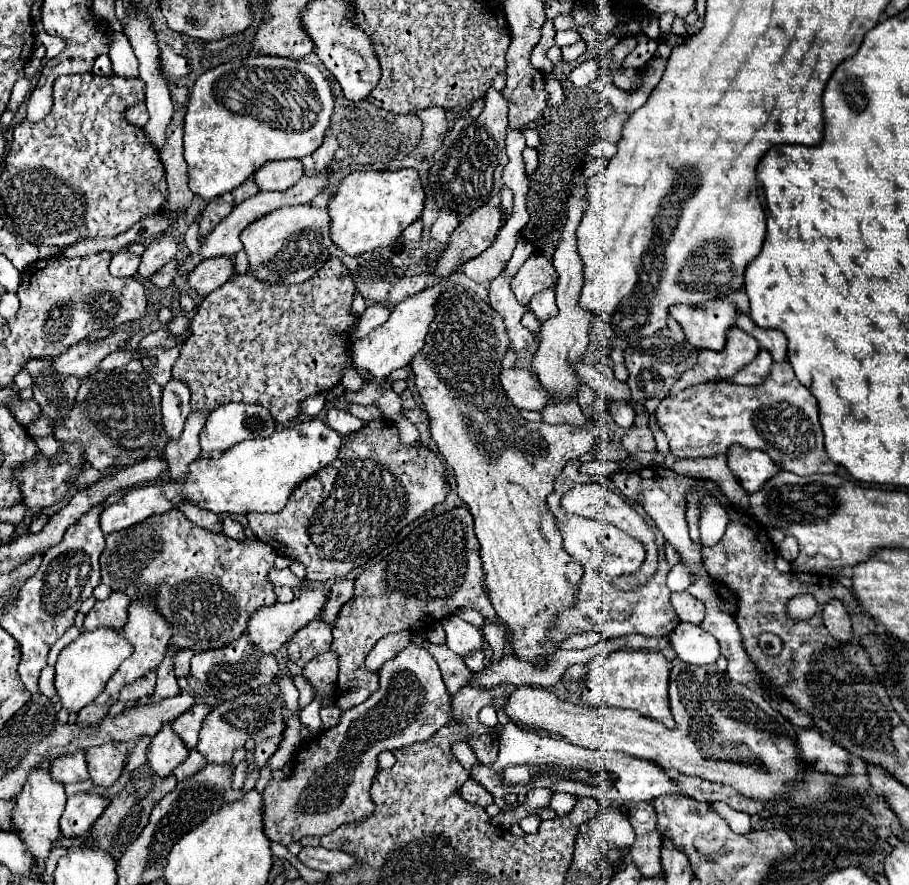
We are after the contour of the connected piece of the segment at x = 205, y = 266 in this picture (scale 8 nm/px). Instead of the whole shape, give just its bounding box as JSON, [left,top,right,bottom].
[188,258,234,296]

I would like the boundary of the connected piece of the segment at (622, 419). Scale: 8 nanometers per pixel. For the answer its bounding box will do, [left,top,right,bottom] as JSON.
[608,402,634,428]

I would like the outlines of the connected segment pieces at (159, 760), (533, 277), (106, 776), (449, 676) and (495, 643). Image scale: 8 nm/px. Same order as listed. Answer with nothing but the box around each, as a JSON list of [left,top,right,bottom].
[[148,724,190,778],[510,253,558,304],[86,742,128,794],[428,644,472,696],[482,622,506,660]]

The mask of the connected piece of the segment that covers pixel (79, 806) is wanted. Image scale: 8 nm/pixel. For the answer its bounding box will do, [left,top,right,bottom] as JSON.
[60,792,110,838]

